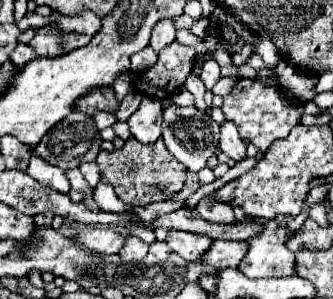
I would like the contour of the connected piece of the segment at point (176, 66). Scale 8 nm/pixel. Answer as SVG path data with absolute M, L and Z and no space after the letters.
M178 41L170 43L158 53L158 63L152 69L138 75L136 91L158 99L172 97L190 75L194 59L196 51L192 47L180 45Z

